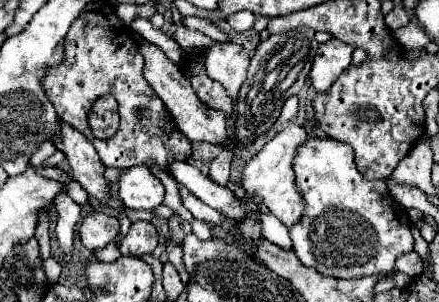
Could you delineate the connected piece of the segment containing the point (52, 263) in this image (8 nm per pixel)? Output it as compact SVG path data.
M49 257L49 259L45 259L43 261L43 269L45 269L45 275L47 275L47 279L57 279L59 277L59 273L61 273L61 265L53 259L53 257Z

